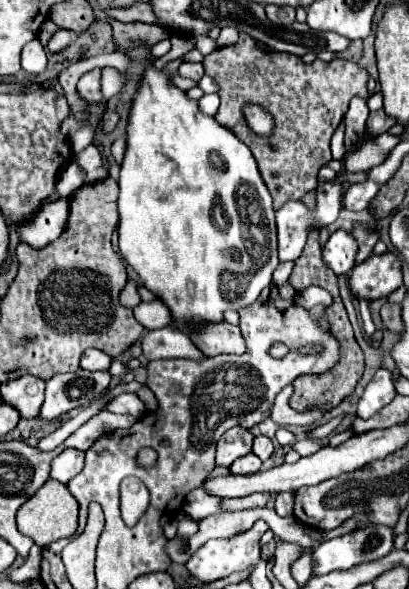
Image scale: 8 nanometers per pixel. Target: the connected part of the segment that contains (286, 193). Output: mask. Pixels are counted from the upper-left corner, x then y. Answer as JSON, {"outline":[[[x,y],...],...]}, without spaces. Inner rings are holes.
{"outline":[[[239,34],[239,42],[233,46],[225,46],[225,48],[217,48],[211,54],[207,54],[203,58],[203,68],[205,74],[211,76],[217,84],[219,84],[219,98],[221,98],[221,106],[219,112],[215,114],[215,120],[229,128],[243,144],[247,144],[259,164],[261,176],[273,196],[273,206],[275,210],[279,210],[285,202],[289,200],[301,200],[307,192],[317,188],[317,172],[319,168],[331,160],[331,136],[335,132],[335,128],[339,126],[339,122],[343,120],[343,116],[347,114],[349,102],[351,98],[359,96],[363,100],[369,98],[367,92],[367,80],[369,80],[369,72],[361,66],[357,66],[355,62],[337,58],[335,62],[321,62],[315,60],[313,64],[305,64],[299,56],[295,54],[287,54],[287,52],[265,52],[259,50],[255,46],[255,40],[247,34]],[[245,102],[255,102],[255,104],[263,104],[263,108],[267,108],[273,118],[275,118],[275,134],[269,138],[259,138],[255,136],[243,116],[241,116],[241,108]]]}

